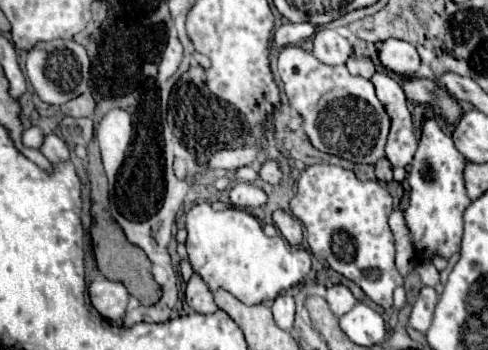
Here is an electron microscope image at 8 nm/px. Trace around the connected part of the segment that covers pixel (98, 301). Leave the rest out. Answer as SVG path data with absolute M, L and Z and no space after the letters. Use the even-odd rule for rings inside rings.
M98 277L90 283L88 295L90 295L90 303L96 307L96 311L102 317L110 321L122 319L128 303L128 291L122 283L114 283L104 277Z

